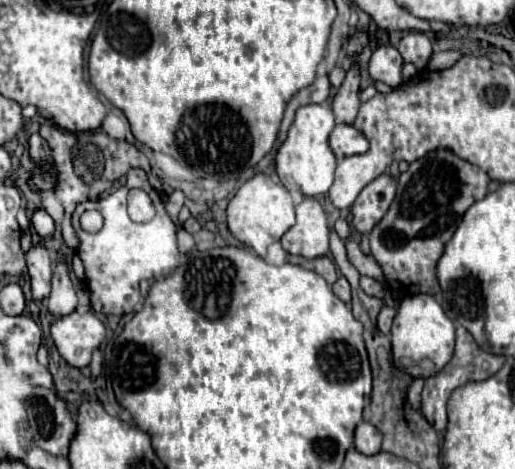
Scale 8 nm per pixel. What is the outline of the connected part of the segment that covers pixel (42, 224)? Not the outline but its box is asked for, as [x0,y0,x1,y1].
[32,210,54,238]

